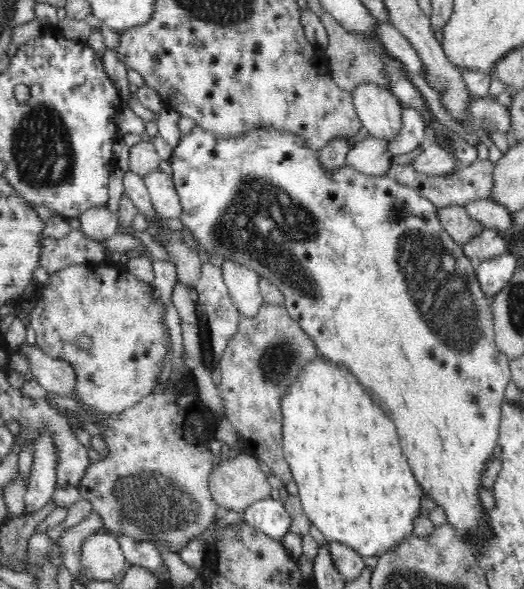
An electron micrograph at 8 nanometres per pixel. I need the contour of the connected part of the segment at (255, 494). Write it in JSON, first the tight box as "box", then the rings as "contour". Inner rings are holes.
{"box":[211,451,271,512],"contour":[[[248,451],[222,460],[211,474],[211,491],[224,510],[244,512],[257,500],[270,497],[271,484]]]}

